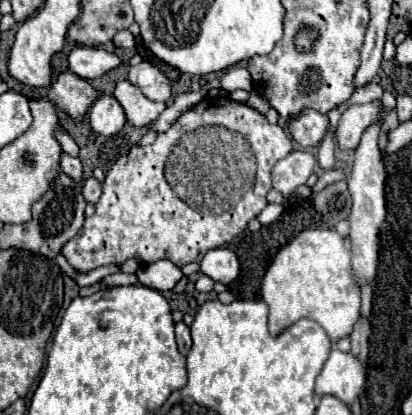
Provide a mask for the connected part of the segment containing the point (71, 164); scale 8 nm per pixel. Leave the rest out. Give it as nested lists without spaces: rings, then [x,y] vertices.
[[[62,152],[62,156],[60,156],[60,166],[62,166],[62,170],[64,170],[68,176],[72,176],[74,180],[82,180],[82,178],[84,178],[84,176],[82,176],[82,164],[80,164],[80,160],[78,160],[76,156],[70,156],[70,154]]]

